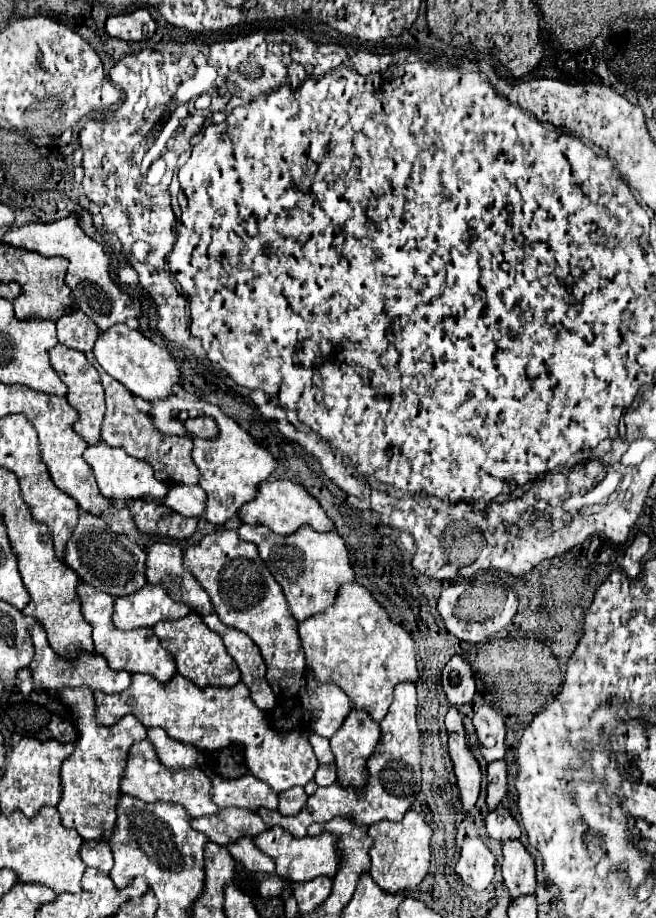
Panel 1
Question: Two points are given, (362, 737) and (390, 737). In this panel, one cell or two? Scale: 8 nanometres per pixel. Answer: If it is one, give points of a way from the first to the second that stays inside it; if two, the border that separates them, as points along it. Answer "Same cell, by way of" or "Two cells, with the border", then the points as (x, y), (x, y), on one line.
Two cells, with the border (336, 782), (344, 788), (353, 787), (358, 794), (363, 792), (369, 778), (367, 763), (378, 747), (381, 738), (380, 722)

